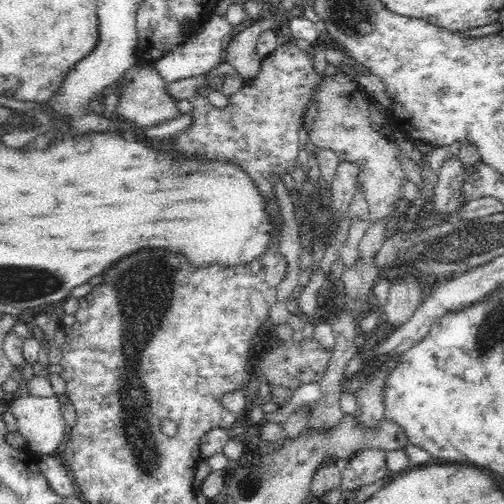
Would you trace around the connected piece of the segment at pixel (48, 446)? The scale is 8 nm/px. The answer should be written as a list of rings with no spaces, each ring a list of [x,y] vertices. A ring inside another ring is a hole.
[[[30,394],[10,396],[8,408],[14,414],[17,421],[17,430],[26,440],[26,449],[41,455],[58,455],[61,452],[63,441],[66,439],[66,426],[63,420],[62,401],[56,394],[46,398],[38,398]]]

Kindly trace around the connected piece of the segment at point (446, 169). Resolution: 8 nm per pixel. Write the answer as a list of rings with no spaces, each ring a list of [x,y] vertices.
[[[452,155],[452,158],[442,164],[437,185],[430,198],[434,203],[434,212],[441,214],[443,218],[446,218],[446,214],[450,216],[448,212],[458,212],[464,207],[466,199],[461,192],[463,178],[464,169],[459,155]]]

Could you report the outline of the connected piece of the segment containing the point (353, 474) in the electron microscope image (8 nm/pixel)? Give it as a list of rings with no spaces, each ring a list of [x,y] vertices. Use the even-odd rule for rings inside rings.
[[[366,447],[357,450],[342,467],[342,484],[340,492],[358,489],[388,476],[386,467],[387,450]]]

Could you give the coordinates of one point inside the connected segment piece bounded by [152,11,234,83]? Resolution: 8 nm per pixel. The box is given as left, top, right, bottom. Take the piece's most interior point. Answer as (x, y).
(201, 54)

